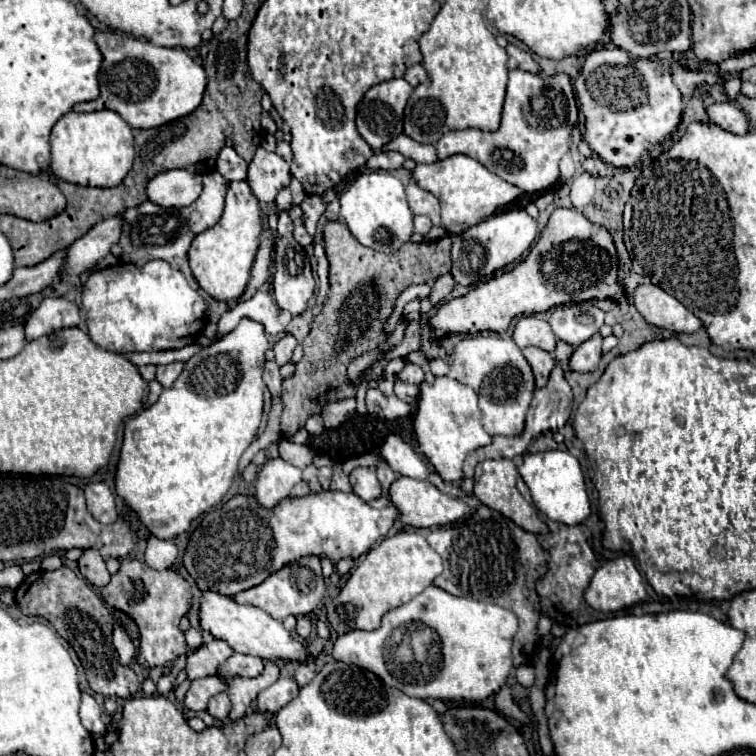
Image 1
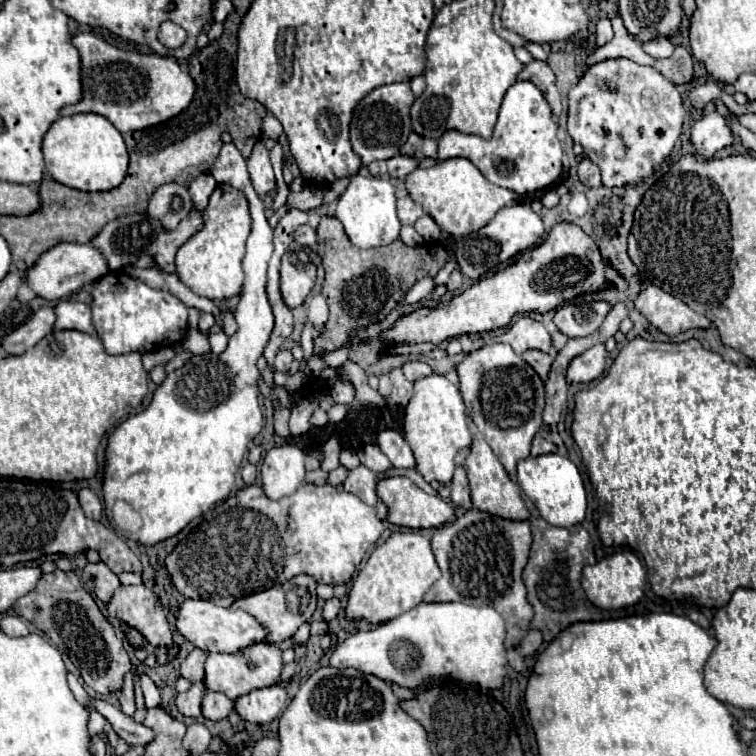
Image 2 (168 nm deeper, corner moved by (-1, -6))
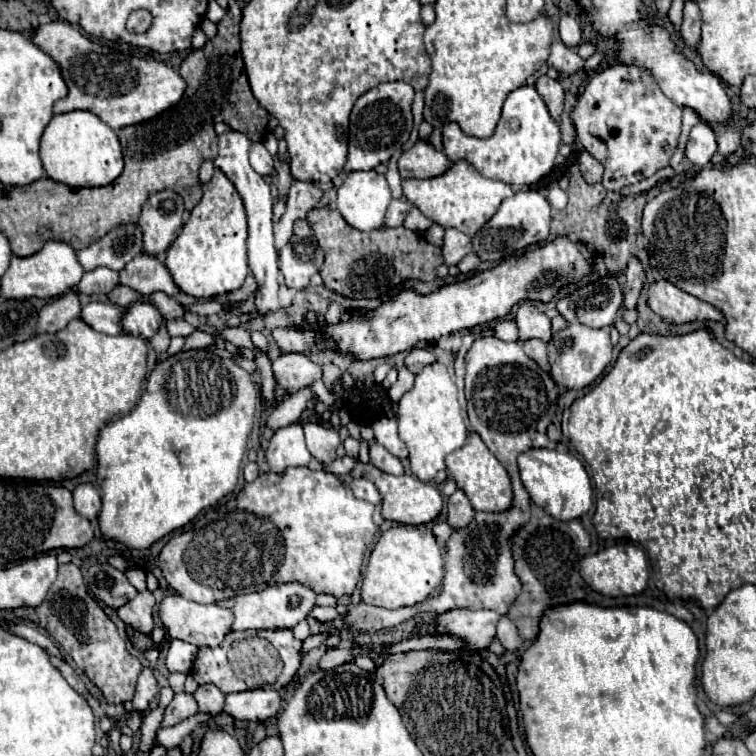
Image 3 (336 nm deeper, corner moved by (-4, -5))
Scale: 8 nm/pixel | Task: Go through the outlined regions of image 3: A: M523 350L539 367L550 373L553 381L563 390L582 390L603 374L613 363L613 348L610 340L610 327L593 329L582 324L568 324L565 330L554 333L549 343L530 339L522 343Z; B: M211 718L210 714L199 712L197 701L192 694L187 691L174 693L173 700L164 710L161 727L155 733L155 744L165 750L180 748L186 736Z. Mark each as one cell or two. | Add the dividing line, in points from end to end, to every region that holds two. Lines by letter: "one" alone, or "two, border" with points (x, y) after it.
A: two, border (548, 343), (547, 359), (550, 372)
B: two, border (199, 713), (190, 715), (174, 725), (161, 727)

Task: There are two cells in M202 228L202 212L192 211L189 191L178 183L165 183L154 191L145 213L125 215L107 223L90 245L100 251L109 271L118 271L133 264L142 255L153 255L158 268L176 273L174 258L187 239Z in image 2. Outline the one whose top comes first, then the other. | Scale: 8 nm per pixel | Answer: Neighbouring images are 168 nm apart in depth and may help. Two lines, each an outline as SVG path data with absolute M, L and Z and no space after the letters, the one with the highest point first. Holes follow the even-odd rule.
M165 183L154 191L147 207L147 214L162 223L163 230L173 231L192 212L189 191L178 183Z
M198 211L189 213L173 231L163 230L162 223L150 217L147 212L135 213L107 223L99 235L90 241L90 245L102 253L103 259L106 259L108 263L109 271L121 270L136 262L142 255L153 255L158 268L169 273L176 273L174 258L178 249L201 228L202 212Z

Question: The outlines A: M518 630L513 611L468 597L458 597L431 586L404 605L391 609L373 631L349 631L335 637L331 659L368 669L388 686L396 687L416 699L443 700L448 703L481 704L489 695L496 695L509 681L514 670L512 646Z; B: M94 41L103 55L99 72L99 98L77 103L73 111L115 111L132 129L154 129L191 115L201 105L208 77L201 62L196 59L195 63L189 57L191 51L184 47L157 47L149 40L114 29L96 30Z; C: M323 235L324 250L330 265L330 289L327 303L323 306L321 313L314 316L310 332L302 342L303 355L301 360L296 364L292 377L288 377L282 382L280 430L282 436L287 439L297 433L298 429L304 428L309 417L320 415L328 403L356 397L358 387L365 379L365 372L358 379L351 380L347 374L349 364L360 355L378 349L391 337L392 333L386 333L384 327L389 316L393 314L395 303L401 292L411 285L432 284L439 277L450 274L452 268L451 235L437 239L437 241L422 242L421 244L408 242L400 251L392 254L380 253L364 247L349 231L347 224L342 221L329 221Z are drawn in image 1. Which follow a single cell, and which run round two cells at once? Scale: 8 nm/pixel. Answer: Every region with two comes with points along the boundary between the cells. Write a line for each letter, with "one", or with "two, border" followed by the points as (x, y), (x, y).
A: one
B: one
C: one

